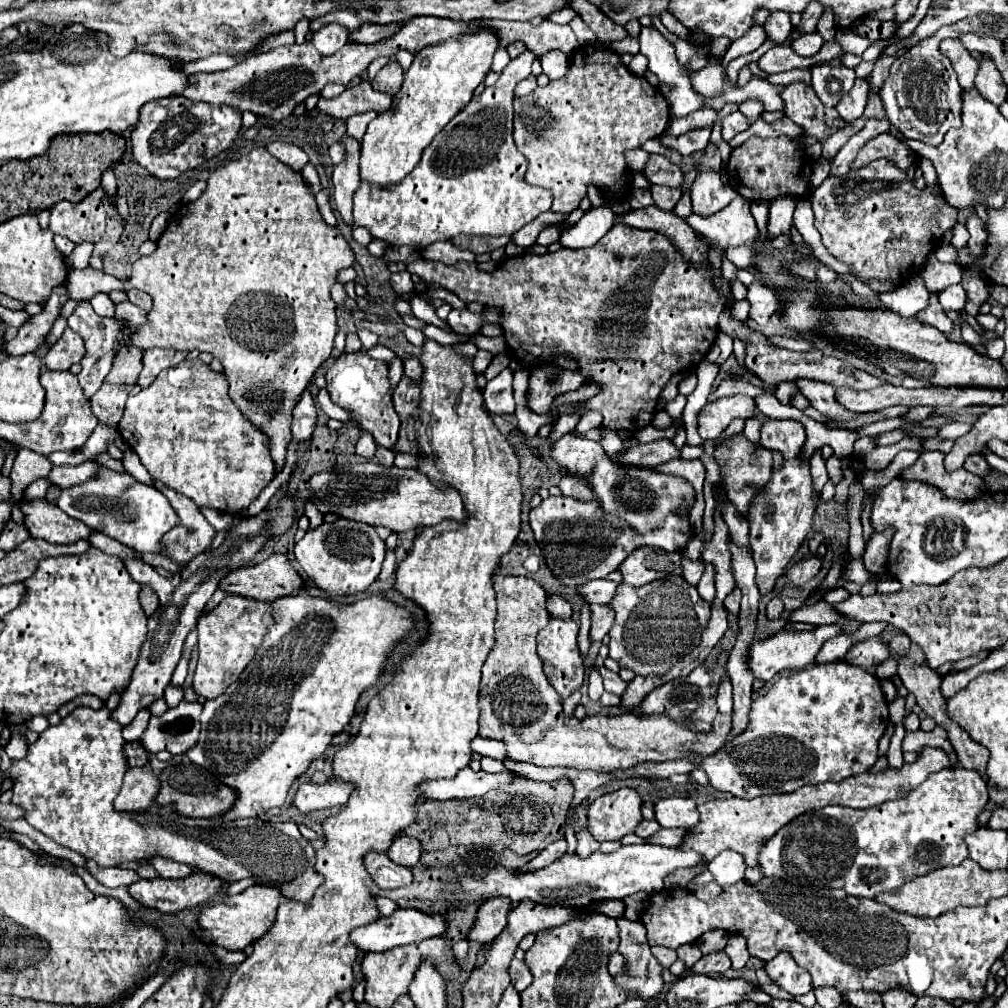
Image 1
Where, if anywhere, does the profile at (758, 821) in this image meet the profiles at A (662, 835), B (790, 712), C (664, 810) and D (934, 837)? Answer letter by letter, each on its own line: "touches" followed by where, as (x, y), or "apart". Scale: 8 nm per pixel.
A: touches (682, 839)
B: touches (798, 789)
C: touches (698, 819)
D: touches (849, 807)

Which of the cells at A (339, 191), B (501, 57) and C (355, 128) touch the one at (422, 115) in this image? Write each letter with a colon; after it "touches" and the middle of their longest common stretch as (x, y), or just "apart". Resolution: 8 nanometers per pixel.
A: touches (359, 159)
B: touches (492, 57)
C: touches (367, 126)

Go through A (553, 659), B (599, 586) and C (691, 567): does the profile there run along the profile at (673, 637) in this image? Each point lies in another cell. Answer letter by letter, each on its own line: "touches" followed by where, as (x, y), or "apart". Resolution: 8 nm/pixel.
A: apart
B: touches (612, 595)
C: touches (688, 581)

